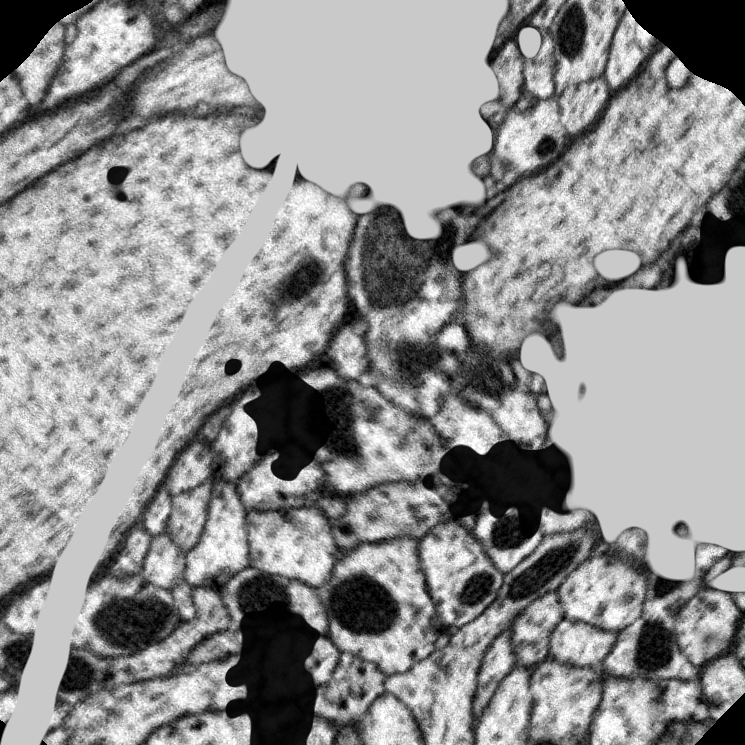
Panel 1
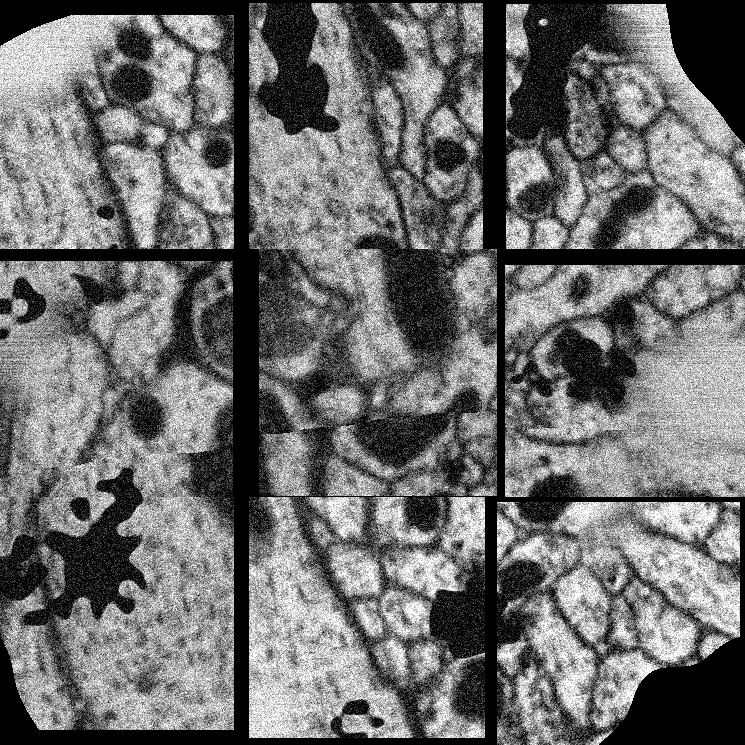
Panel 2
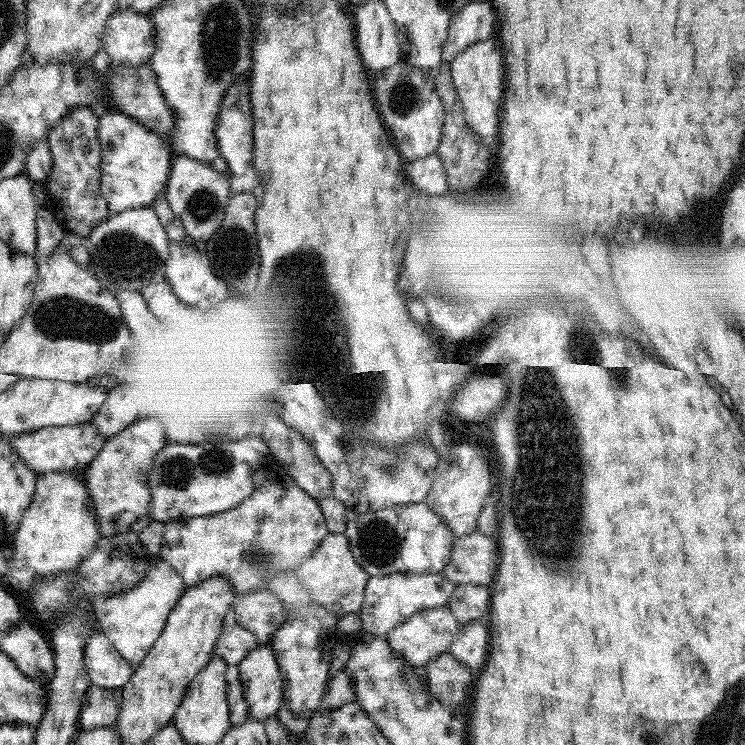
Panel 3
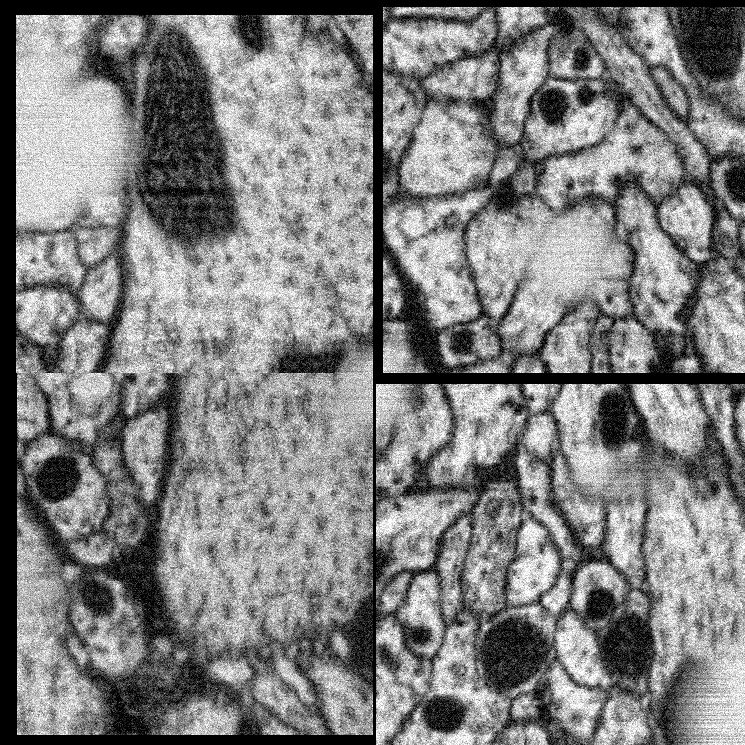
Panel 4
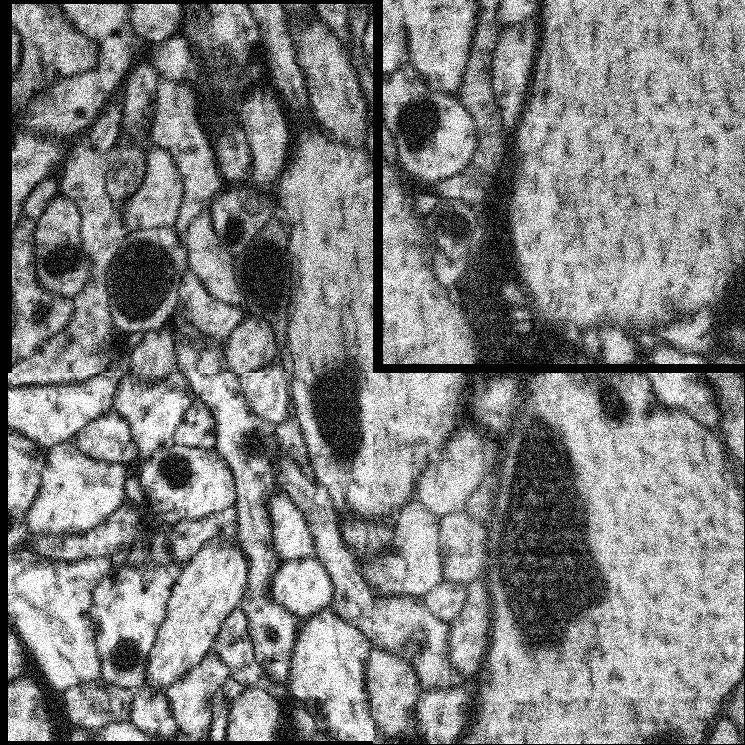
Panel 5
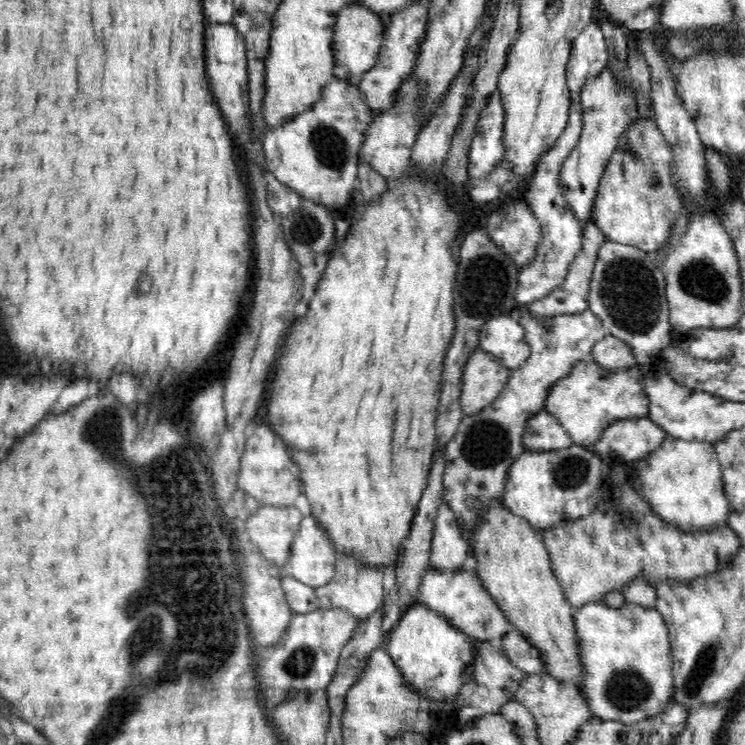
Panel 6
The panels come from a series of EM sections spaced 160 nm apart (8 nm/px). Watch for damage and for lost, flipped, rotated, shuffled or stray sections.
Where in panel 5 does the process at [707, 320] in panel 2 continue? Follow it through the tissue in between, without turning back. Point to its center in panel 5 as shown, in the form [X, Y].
[109, 438]

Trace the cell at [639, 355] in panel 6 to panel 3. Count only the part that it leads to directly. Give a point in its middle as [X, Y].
[130, 251]

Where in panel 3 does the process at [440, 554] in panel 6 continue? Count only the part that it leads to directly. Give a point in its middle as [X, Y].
[270, 537]

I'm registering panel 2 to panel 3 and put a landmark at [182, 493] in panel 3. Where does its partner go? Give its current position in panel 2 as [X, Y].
[622, 415]

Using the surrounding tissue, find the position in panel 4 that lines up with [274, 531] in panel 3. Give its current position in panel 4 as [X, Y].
[636, 163]

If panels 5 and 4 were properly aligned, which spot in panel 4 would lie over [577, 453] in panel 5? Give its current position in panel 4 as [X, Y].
[222, 96]

